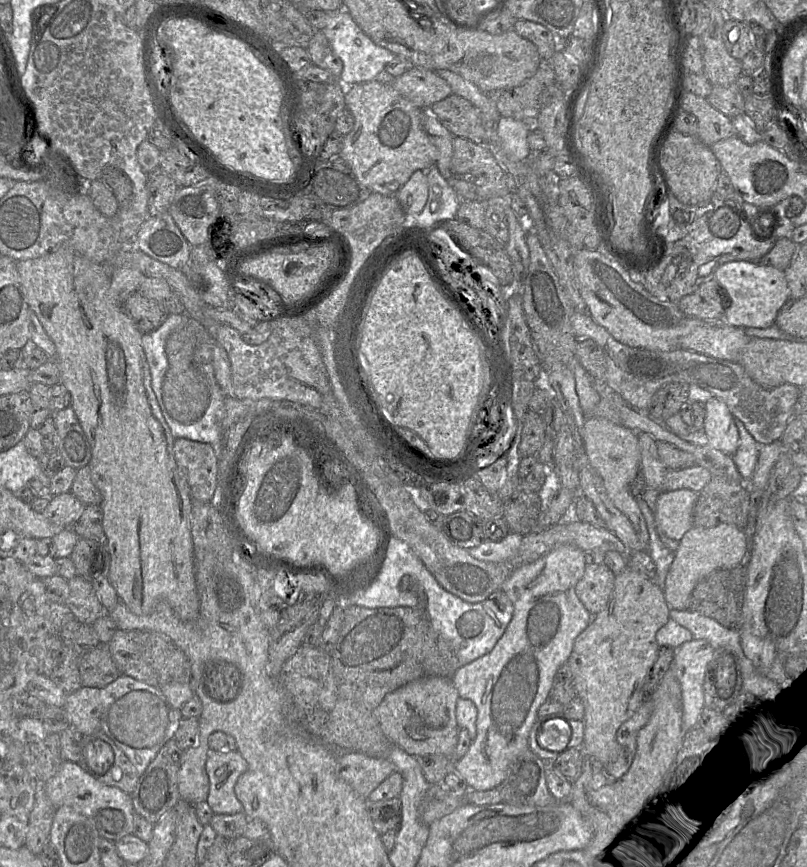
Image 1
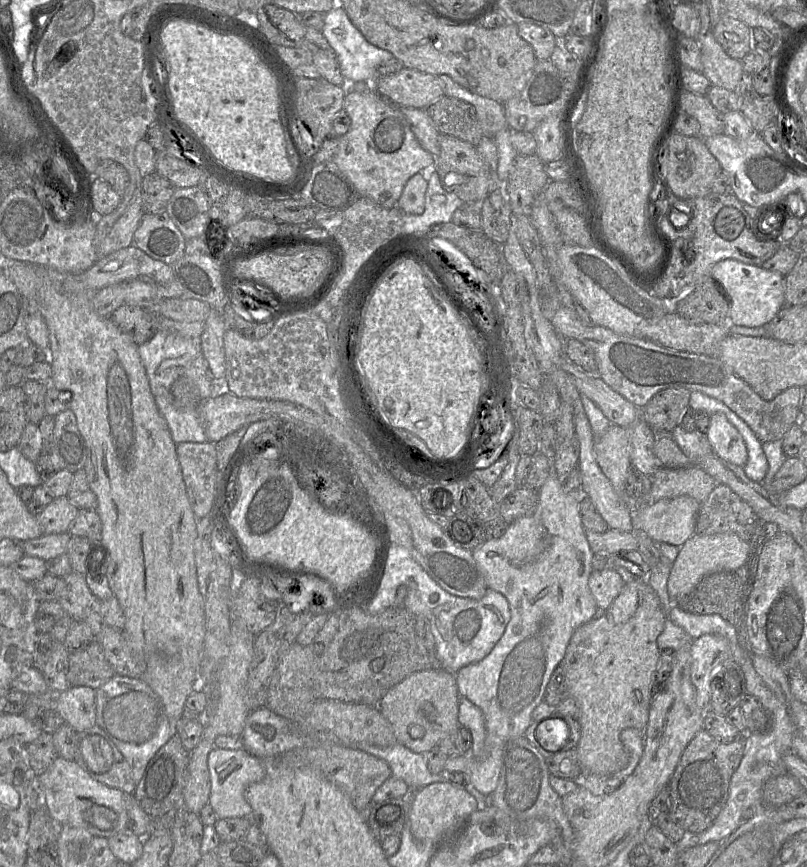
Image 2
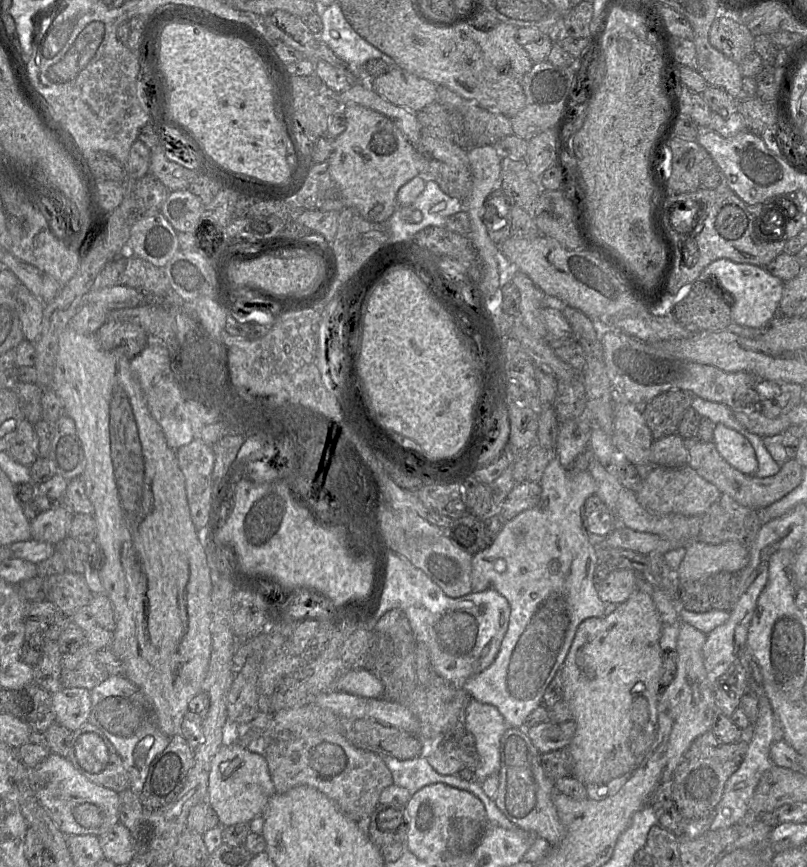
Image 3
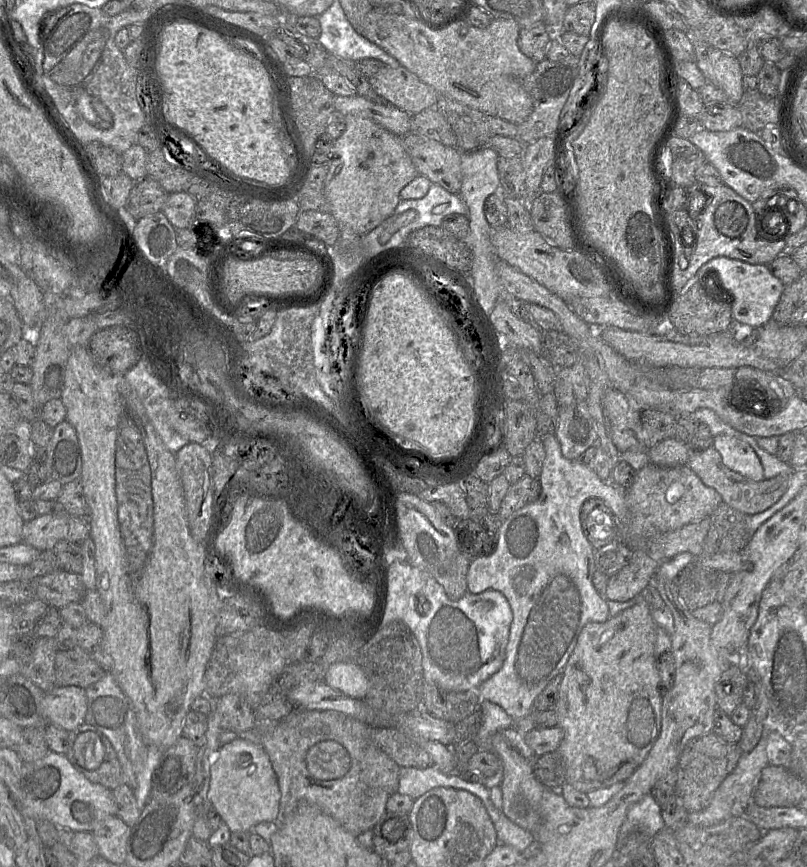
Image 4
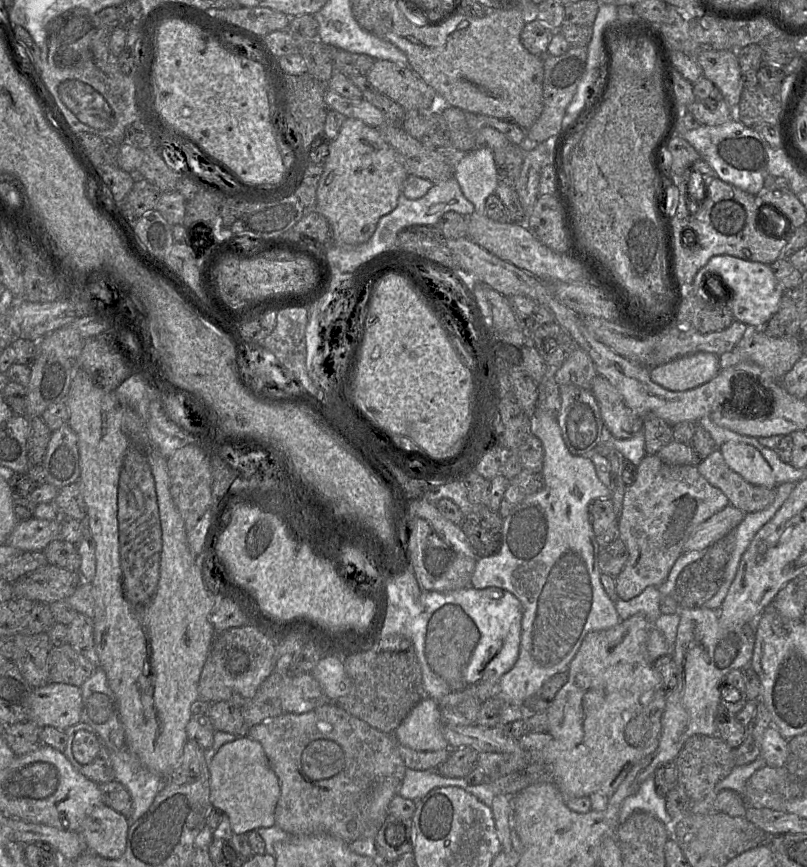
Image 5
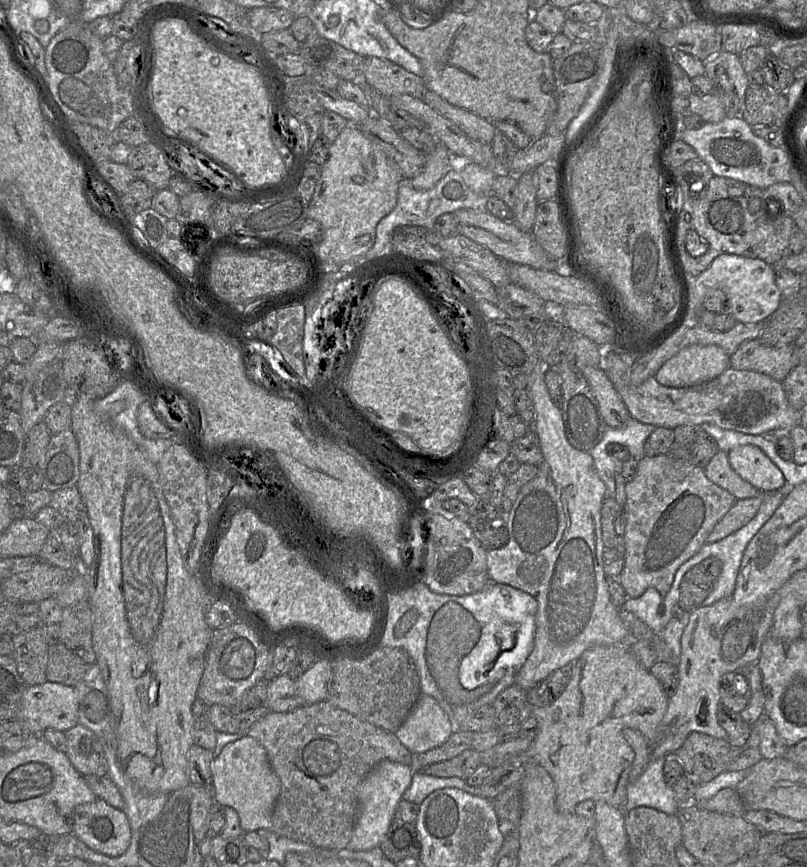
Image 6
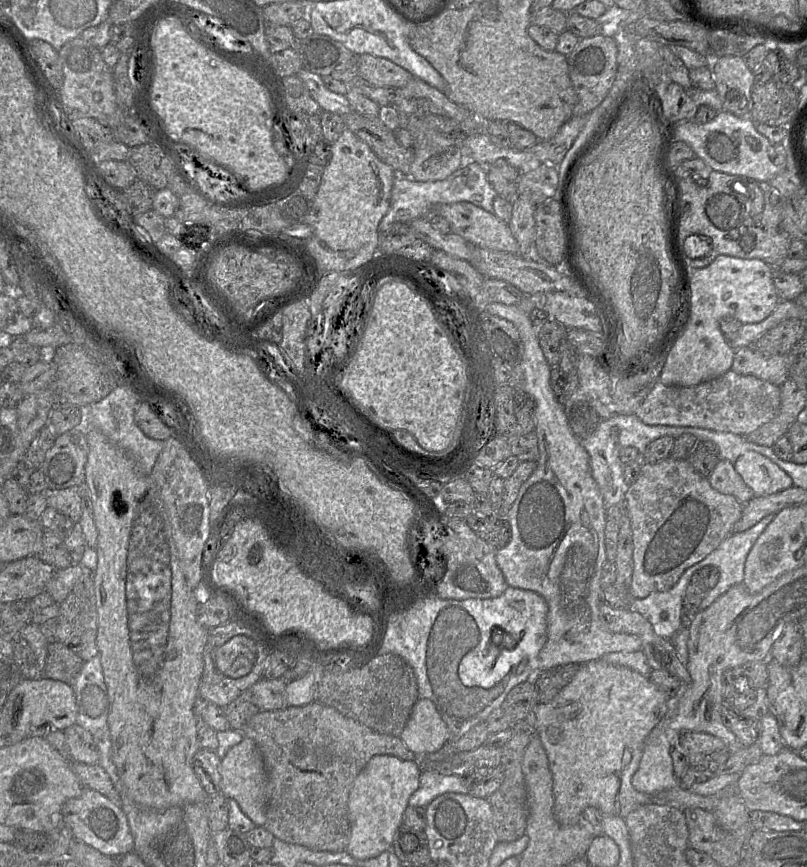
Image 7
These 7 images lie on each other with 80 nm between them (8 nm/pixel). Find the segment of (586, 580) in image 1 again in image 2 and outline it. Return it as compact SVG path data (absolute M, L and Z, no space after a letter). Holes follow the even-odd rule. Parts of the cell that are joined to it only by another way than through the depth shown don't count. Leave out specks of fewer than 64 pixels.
M607 567L600 571L593 570L588 585L599 611L605 611L619 595L625 581L612 567Z

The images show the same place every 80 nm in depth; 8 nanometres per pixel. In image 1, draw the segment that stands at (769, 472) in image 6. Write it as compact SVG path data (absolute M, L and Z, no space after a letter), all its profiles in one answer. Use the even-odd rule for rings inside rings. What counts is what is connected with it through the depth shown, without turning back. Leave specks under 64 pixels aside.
M712 397L705 404L705 420L703 433L709 444L732 457L739 445L739 432L735 425L735 418L726 404Z

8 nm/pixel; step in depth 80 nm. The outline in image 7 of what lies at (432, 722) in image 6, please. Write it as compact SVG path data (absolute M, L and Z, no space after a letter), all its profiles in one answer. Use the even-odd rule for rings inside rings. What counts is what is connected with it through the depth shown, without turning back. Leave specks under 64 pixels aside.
M419 698L400 739L417 758L423 758L439 751L451 739L451 733L433 701Z

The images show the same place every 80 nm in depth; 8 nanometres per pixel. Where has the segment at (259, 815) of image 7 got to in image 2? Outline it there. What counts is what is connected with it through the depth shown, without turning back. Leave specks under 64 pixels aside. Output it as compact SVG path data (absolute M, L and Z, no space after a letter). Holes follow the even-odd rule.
M214 748L208 756L208 770L211 784L208 803L217 818L250 818L252 808L245 798L245 790L249 785L265 778L263 760L244 748L240 750Z

